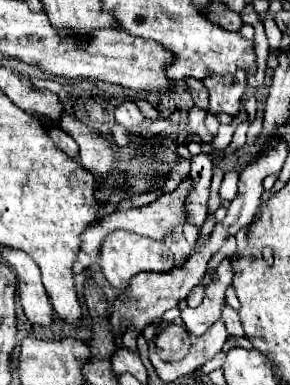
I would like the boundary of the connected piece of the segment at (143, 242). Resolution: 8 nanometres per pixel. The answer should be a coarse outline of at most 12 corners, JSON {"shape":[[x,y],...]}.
{"shape":[[116,230],[104,240],[100,268],[126,290],[138,272],[168,272],[164,242]]}

